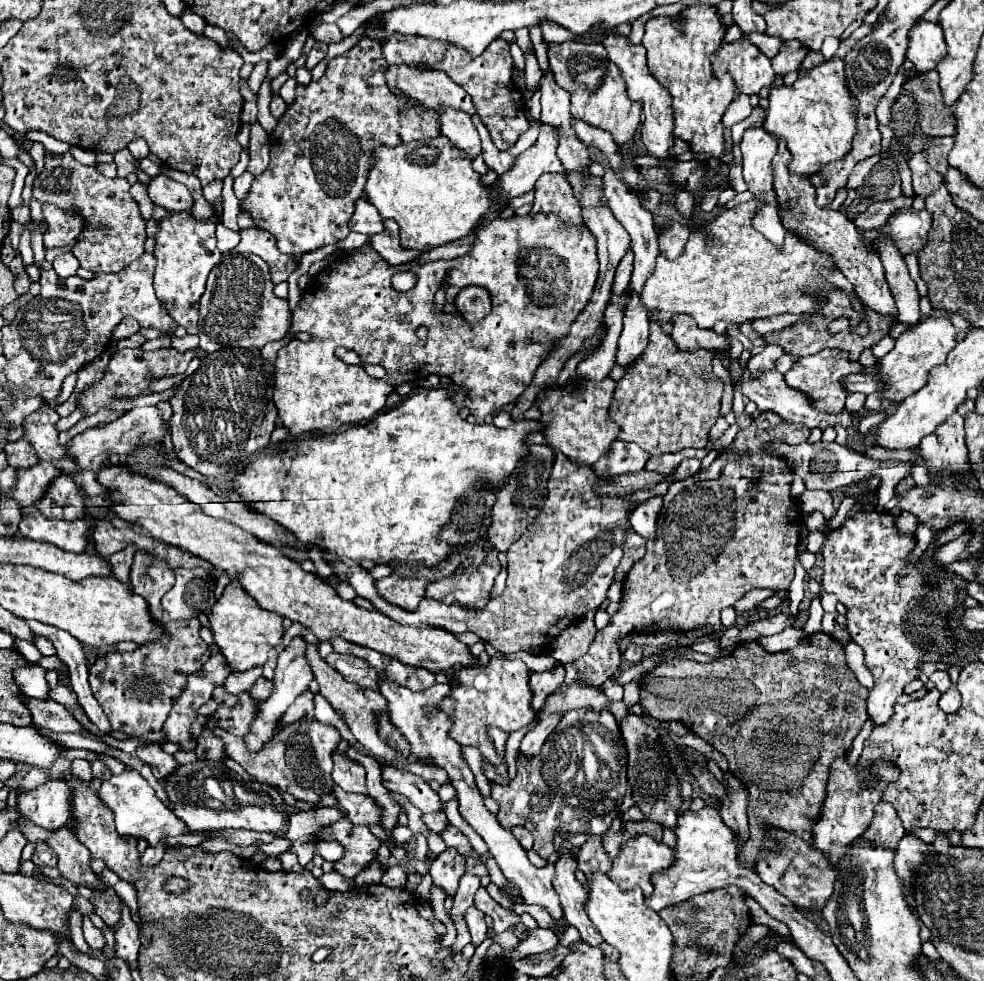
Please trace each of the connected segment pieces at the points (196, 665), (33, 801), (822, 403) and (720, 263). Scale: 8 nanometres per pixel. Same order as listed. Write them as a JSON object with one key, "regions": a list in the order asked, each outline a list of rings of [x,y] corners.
{"regions":[[[[192,618],[192,620],[180,620],[180,622],[164,622],[164,632],[166,636],[156,640],[156,642],[150,642],[150,644],[144,644],[144,646],[138,646],[136,650],[132,652],[110,652],[102,658],[98,658],[92,666],[90,666],[90,688],[98,700],[98,704],[102,706],[104,714],[108,716],[110,724],[114,730],[120,730],[124,734],[134,734],[134,736],[144,736],[144,734],[150,734],[150,732],[160,732],[162,730],[162,724],[166,722],[170,710],[172,710],[172,704],[174,700],[182,694],[182,690],[186,688],[188,684],[188,676],[190,674],[196,674],[202,670],[202,666],[208,662],[210,658],[210,648],[208,644],[202,640],[200,636],[200,622],[198,618]]],[[[66,774],[58,778],[48,778],[34,790],[18,792],[14,810],[24,818],[32,820],[36,826],[46,830],[58,830],[66,824],[72,814],[72,786]]],[[[822,350],[814,356],[806,356],[806,358],[800,358],[794,368],[784,376],[788,386],[796,388],[796,390],[802,390],[806,392],[820,410],[826,410],[826,412],[838,412],[842,410],[842,404],[848,396],[846,392],[846,384],[842,382],[842,378],[846,378],[848,374],[852,372],[862,372],[862,364],[858,362],[850,362],[846,358],[846,354],[842,354],[842,350]]],[[[750,200],[750,202],[744,202],[736,208],[732,208],[732,210],[724,210],[712,224],[706,224],[704,232],[690,234],[690,240],[684,248],[682,258],[670,262],[662,254],[658,256],[654,274],[646,280],[640,298],[642,298],[642,304],[648,308],[650,316],[654,316],[654,310],[658,310],[658,318],[662,320],[664,332],[670,332],[670,318],[676,312],[690,314],[700,328],[712,328],[716,320],[742,324],[744,320],[770,318],[770,316],[784,314],[784,312],[790,312],[790,314],[810,312],[812,314],[818,310],[818,306],[822,306],[820,294],[822,294],[824,284],[826,284],[822,272],[824,270],[838,270],[838,264],[824,250],[810,246],[794,230],[786,230],[784,244],[780,248],[776,248],[772,242],[768,242],[752,226],[754,212],[758,208],[762,208],[762,202]]]]}

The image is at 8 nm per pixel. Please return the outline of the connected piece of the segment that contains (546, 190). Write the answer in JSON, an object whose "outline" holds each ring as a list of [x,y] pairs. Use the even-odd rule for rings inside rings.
{"outline":[[[566,172],[544,174],[534,186],[534,194],[536,198],[528,216],[552,212],[562,218],[566,226],[586,226],[582,224],[582,208],[566,178]]]}

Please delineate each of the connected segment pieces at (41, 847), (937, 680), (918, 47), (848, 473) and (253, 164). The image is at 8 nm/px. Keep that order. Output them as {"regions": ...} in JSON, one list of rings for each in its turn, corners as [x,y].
{"regions":[[[[36,842],[36,850],[34,850],[32,860],[34,860],[36,866],[44,866],[44,864],[56,866],[56,856],[50,850],[50,846],[46,846],[46,842]]],[[[936,670],[932,676],[930,676],[930,680],[936,684],[936,688],[944,694],[948,688],[950,688],[950,676],[948,676],[948,672],[944,672],[944,670]]],[[[918,22],[912,26],[908,34],[906,58],[922,70],[936,70],[936,62],[946,56],[946,42],[942,28],[934,22]]],[[[774,442],[772,444],[774,452],[778,456],[784,456],[788,460],[788,464],[794,468],[794,472],[804,480],[808,490],[826,490],[832,492],[836,488],[848,486],[848,484],[856,484],[868,476],[880,476],[882,484],[880,484],[880,498],[878,498],[878,508],[882,510],[882,506],[886,506],[892,498],[894,498],[894,486],[910,476],[912,472],[912,462],[896,462],[896,460],[874,460],[868,454],[862,452],[854,452],[846,446],[840,446],[836,442],[828,444],[828,442],[818,442],[818,444],[808,444],[802,442],[798,446],[788,446],[784,442]]],[[[260,124],[250,126],[250,166],[248,172],[260,174],[268,166],[268,148],[270,148],[270,136]]]]}

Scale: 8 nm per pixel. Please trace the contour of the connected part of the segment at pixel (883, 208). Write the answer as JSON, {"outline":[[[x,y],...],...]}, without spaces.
{"outline":[[[886,200],[886,202],[874,202],[872,206],[868,206],[868,210],[864,210],[862,214],[858,214],[858,218],[854,218],[854,226],[862,232],[866,230],[872,230],[872,224],[874,226],[882,226],[890,214],[898,210],[896,202],[894,200]]]}

